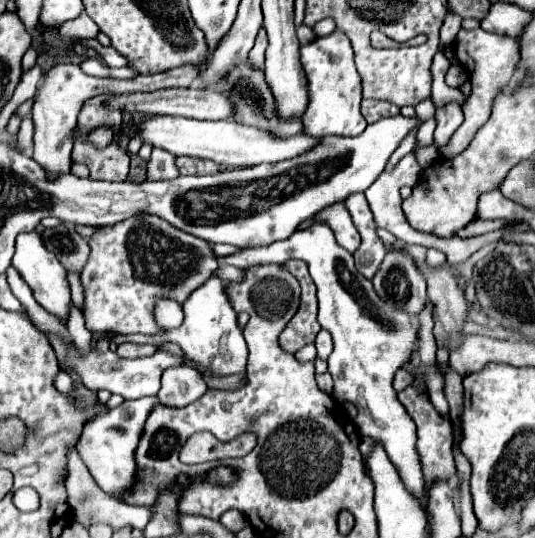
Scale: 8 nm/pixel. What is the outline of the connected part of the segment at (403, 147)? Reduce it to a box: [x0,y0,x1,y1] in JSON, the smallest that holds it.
[385,127,419,170]

